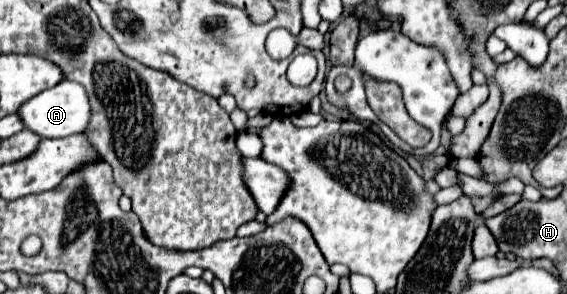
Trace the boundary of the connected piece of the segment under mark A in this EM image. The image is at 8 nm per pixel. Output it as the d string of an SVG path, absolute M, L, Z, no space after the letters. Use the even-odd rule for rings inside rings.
M63 80L57 86L43 90L41 94L37 94L35 98L27 100L19 112L17 112L25 126L29 130L33 130L35 134L39 134L41 138L65 138L71 134L79 134L85 132L89 126L89 118L91 118L91 106L89 106L89 98L85 94L85 88L77 82L71 80Z

